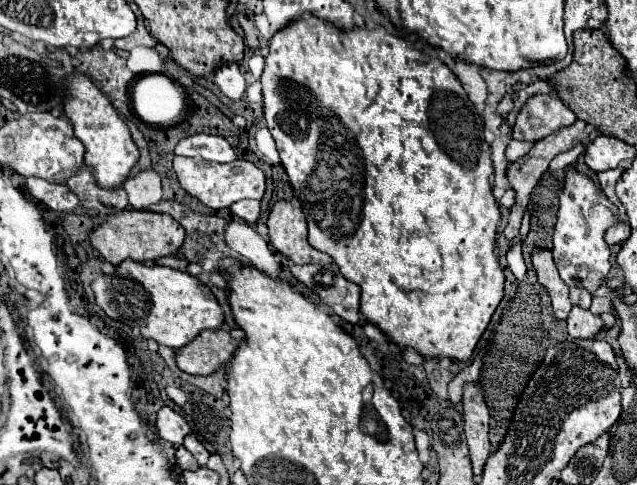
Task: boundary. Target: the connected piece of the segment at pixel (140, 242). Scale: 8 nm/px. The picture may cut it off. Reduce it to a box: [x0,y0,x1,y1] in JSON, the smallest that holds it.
[90,210,186,266]

